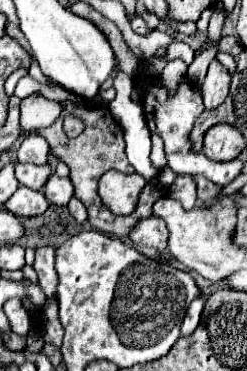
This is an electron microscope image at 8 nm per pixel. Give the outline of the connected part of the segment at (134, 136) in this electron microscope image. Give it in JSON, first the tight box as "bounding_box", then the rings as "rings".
{"bounding_box":[111,72,159,182],"rings":[[[117,72],[115,76],[115,102],[111,102],[113,116],[121,122],[127,142],[127,158],[137,174],[141,174],[147,182],[153,182],[153,178],[159,176],[159,170],[151,164],[149,152],[151,152],[151,138],[149,128],[145,120],[143,106],[139,102],[131,100],[133,90],[133,78],[125,72]]]}

